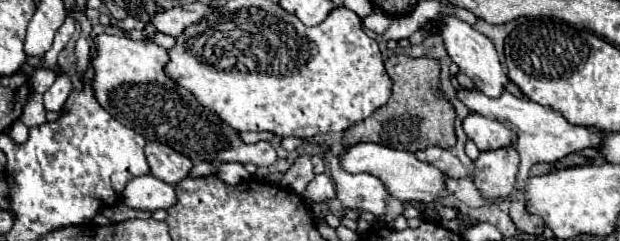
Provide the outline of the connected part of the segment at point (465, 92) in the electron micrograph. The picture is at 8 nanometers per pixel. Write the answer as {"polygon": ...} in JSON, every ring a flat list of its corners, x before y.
{"polygon":[[460,87,460,89,456,89,456,97,472,113,480,113,484,117,496,119,502,125,510,127,510,131,514,131,514,135,516,135,514,147,520,153,520,169,518,169,518,179,516,179,518,195,524,195,524,187,526,187,526,181,528,181,528,171,530,171,532,165,536,165,536,163,554,163,554,161,562,159,568,153,576,153,576,151,586,149,586,147,598,147,598,143,602,139,602,133,598,129,592,129,592,127,586,129,586,127,570,125,560,113,556,113,548,107,542,107,542,105,538,105,538,103,526,99,526,97,516,97,508,91,502,91,502,95,498,99,492,99,492,97,486,97,476,87,472,87,472,89]]}

